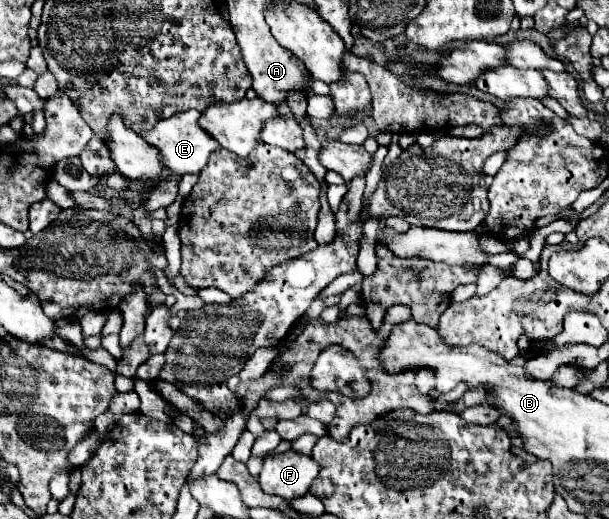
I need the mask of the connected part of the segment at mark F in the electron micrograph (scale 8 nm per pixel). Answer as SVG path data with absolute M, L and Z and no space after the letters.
M296 450L272 454L264 458L258 482L264 492L276 494L284 500L304 496L318 476L318 464L312 456L304 456Z

